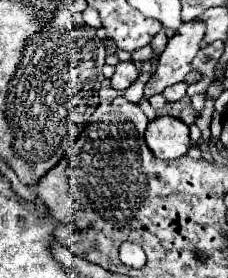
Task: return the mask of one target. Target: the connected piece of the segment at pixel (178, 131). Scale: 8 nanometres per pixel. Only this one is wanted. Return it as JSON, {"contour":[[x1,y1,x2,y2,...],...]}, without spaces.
{"contour":[[160,116,148,124,144,140,160,160,176,160,190,148,188,126,172,116]]}

